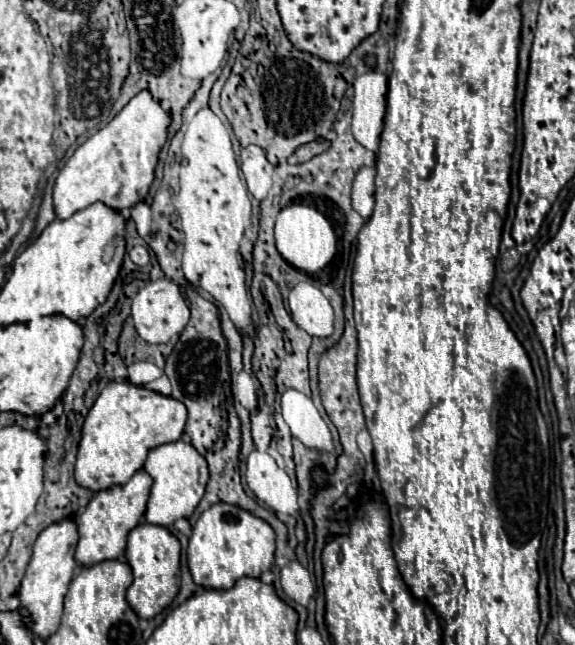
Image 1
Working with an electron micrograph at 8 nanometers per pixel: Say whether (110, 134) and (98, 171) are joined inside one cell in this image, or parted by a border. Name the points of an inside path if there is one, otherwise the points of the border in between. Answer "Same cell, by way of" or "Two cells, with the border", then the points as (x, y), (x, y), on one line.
Same cell, by way of (103, 153)

